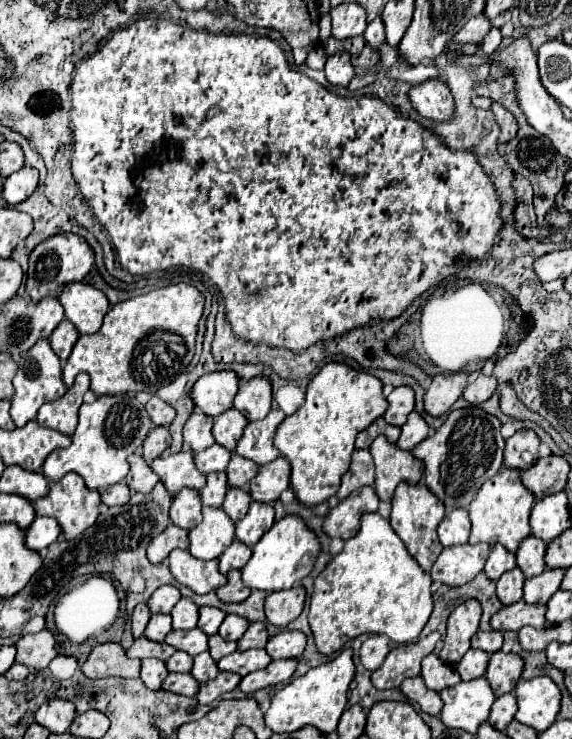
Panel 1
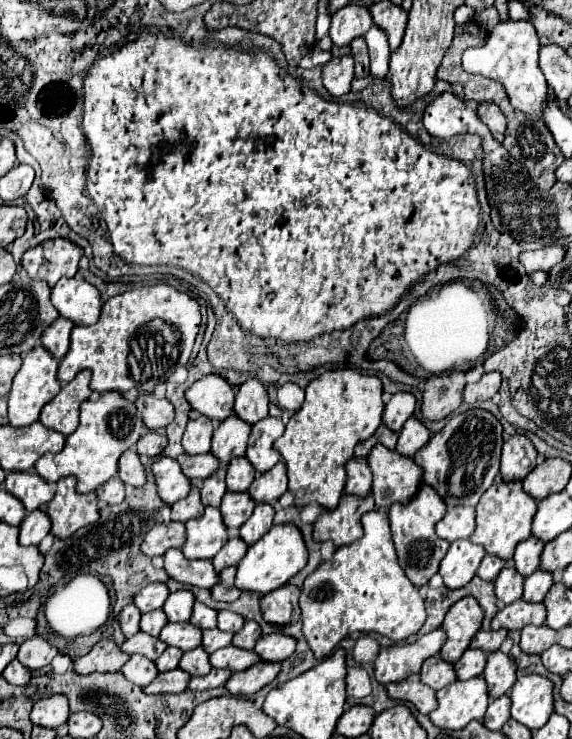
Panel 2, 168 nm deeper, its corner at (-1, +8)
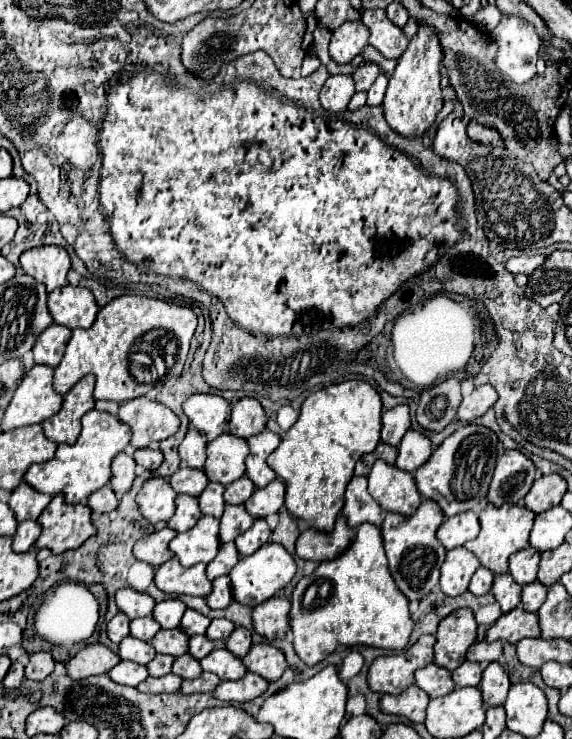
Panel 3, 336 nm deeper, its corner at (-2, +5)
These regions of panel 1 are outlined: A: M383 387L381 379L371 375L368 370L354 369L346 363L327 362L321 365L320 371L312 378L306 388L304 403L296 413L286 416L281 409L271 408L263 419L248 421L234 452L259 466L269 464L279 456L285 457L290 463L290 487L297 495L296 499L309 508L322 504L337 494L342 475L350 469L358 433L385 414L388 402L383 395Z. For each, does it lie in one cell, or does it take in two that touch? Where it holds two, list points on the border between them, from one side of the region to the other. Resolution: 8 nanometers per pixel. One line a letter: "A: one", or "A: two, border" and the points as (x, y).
A: two, border (285, 415), (276, 427), (272, 437), (272, 442), (280, 455)

